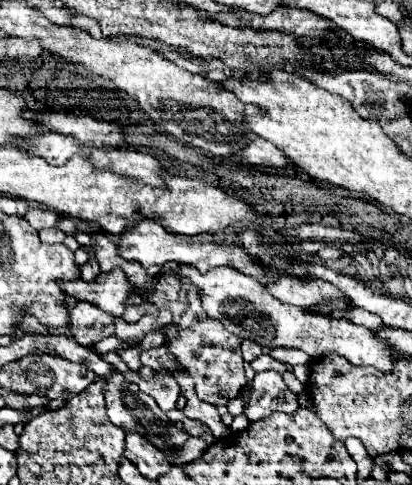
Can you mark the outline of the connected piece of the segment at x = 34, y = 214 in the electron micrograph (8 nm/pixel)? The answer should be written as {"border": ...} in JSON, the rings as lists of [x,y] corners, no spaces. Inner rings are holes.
{"border":[[[29,207],[27,213],[25,213],[25,219],[33,229],[39,231],[43,227],[55,227],[57,221],[61,219],[61,215],[55,215],[51,211],[43,211],[43,209],[37,209],[37,207]]]}

